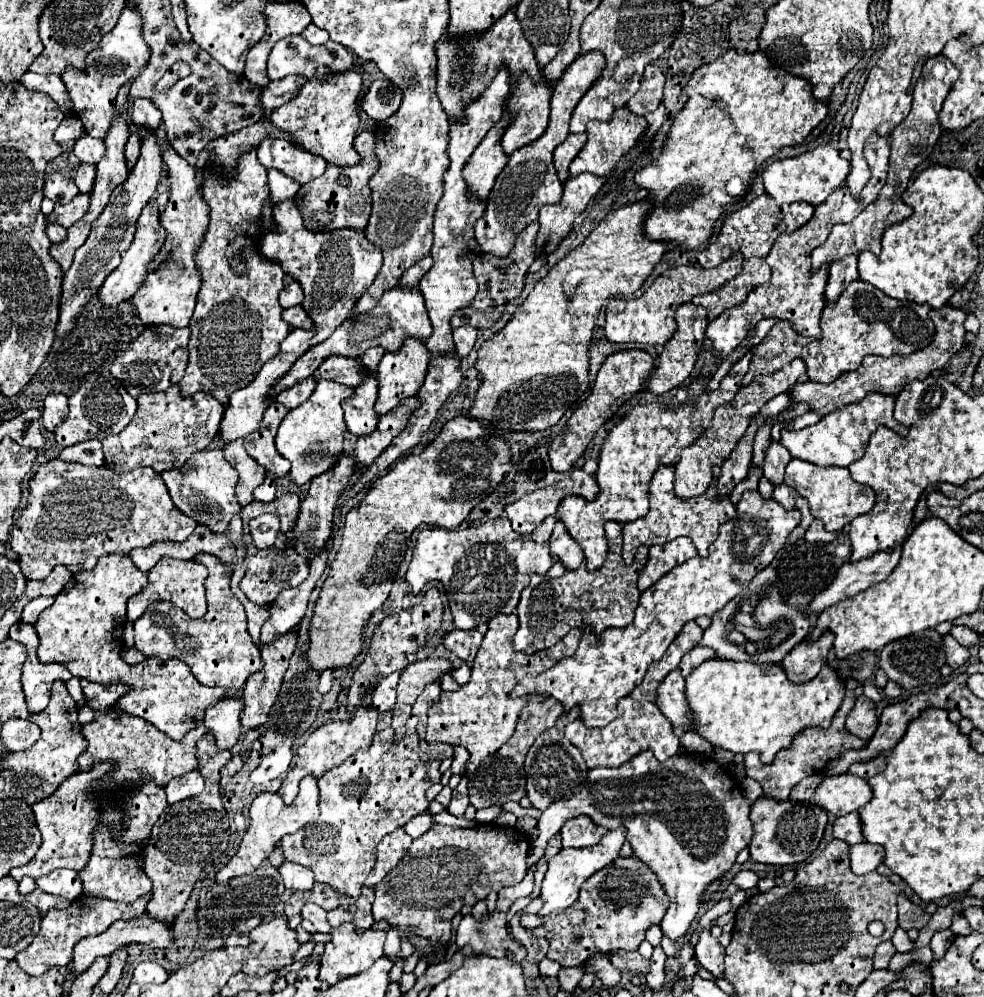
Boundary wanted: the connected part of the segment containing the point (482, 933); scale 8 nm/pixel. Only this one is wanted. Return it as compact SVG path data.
M494 910L488 912L484 920L476 920L472 914L466 914L456 930L456 946L458 950L470 946L476 954L486 954L494 958L502 958L508 952L517 956L521 963L526 958L525 949L512 940L506 930L506 914Z

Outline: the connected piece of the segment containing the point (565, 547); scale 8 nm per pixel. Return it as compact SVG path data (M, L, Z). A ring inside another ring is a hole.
M562 520L556 522L554 526L554 532L552 532L552 538L550 538L550 550L552 554L556 554L566 568L574 570L582 564L584 560L584 552L582 552L582 546L568 534L566 526Z

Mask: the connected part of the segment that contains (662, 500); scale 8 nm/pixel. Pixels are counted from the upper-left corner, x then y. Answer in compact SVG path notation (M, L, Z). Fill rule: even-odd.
M660 466L652 480L650 480L650 512L634 522L628 522L622 526L622 534L624 534L624 544L622 544L622 558L626 564L632 564L636 548L640 544L652 546L652 544L666 544L678 536L688 536L692 538L692 542L698 548L700 556L708 554L708 546L716 540L718 534L718 526L728 522L734 514L736 508L730 502L728 496L720 498L718 494L718 486L716 486L716 478L718 478L718 470L714 472L714 480L708 486L708 490L696 498L690 500L682 500L676 496L674 486L672 486L672 478L674 478L674 468L672 466ZM728 510L730 510L730 518L728 518Z

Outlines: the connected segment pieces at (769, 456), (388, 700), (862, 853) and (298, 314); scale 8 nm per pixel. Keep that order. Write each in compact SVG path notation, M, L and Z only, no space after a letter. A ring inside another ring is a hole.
M770 440L770 446L766 448L766 456L764 456L764 464L762 464L764 476L772 484L780 484L782 478L784 478L784 468L790 462L790 458L792 456L788 454L788 450L782 444Z
M392 672L390 676L382 678L374 692L372 692L372 706L378 710L392 710L394 702L396 702L396 684L398 684L398 676L400 672Z
M860 842L850 848L850 864L854 874L866 874L876 870L884 860L884 846L876 846L870 842Z
M298 304L292 308L286 308L282 312L282 318L292 326L292 328L304 328L304 330L314 330L314 322L312 318L306 314L306 310Z

